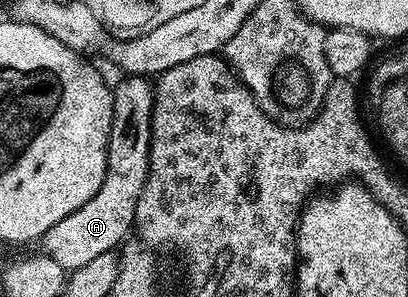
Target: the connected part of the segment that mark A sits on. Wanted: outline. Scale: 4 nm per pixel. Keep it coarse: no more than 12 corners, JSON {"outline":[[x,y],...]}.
{"outline":[[123,75],[104,182],[40,241],[67,270],[114,252],[148,178],[154,84]]}

